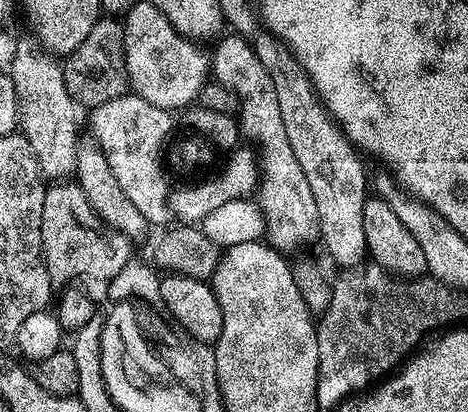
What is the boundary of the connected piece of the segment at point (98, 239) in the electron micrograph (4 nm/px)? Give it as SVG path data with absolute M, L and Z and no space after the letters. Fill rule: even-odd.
M62 181L59 187L53 187L53 185L47 186L46 196L44 197L44 226L42 229L42 255L46 258L46 268L48 269L48 277L50 278L51 284L55 288L62 289L67 285L73 284L75 281L82 281L78 279L95 279L96 282L102 283L102 285L109 285L111 281L116 277L116 273L120 273L120 269L124 269L124 265L129 263L132 258L132 252L130 252L130 247L132 247L131 240L125 239L124 236L118 231L114 231L102 218L97 215L92 209L92 205L88 205L88 197L84 197L82 188L75 185L70 181Z

